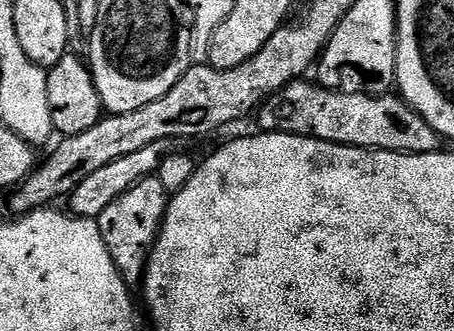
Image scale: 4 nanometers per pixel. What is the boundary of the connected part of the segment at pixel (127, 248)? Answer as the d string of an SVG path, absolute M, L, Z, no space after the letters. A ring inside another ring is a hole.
M158 176L146 177L136 187L124 191L96 219L100 227L100 235L104 239L104 247L108 247L108 255L112 255L112 263L116 263L116 271L131 287L141 286L146 275L146 264L150 262L150 253L158 241L158 232L162 229L162 221L166 218L168 194L164 183Z

